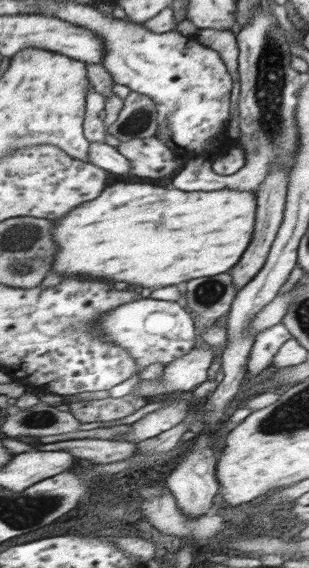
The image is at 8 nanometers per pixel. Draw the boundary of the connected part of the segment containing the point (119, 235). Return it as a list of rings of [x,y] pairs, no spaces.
[[[114,183],[94,200],[80,204],[58,220],[52,220],[52,238],[60,244],[52,272],[60,273],[63,278],[86,276],[110,282],[124,280],[128,284],[156,289],[158,286],[172,286],[194,278],[229,272],[254,236],[256,202],[256,196],[250,190],[222,188],[214,192],[186,192],[149,183]]]

